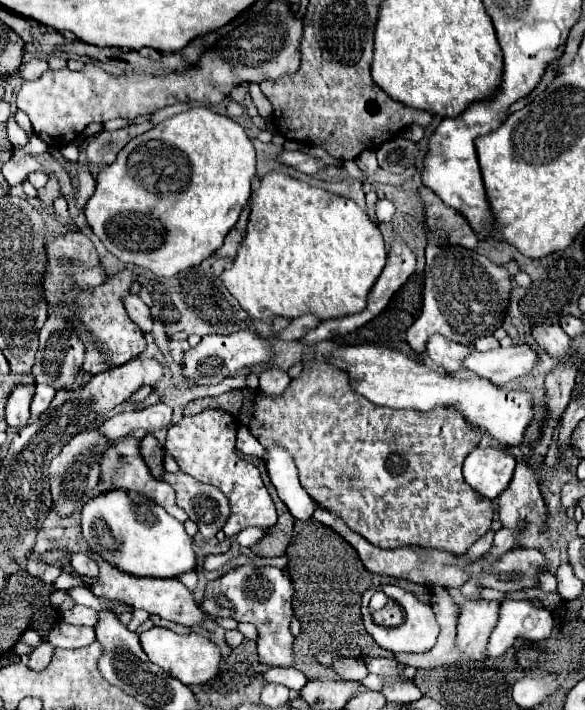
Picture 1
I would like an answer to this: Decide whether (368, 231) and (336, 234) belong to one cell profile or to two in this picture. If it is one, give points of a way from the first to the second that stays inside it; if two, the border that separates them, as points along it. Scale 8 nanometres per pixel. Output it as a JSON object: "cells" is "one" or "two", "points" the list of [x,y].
{"cells":"one","points":[[352,223]]}

